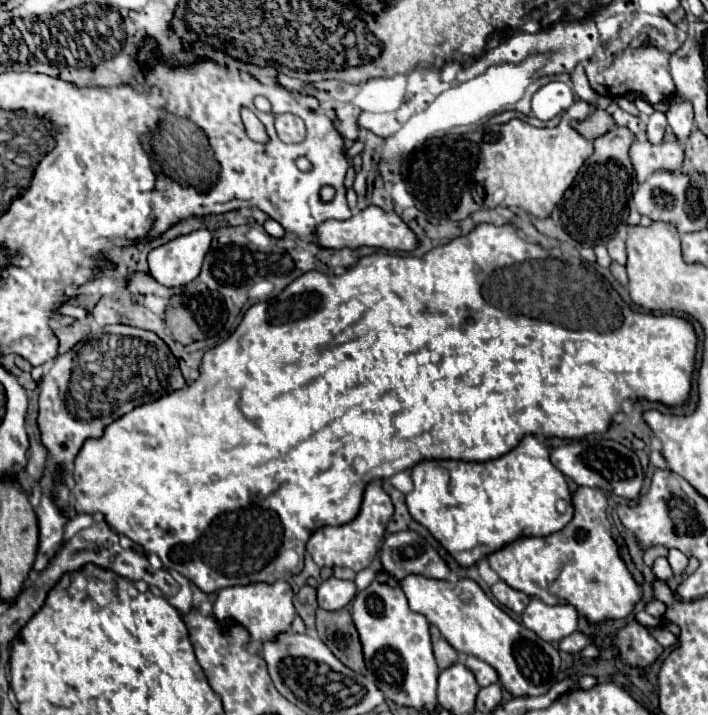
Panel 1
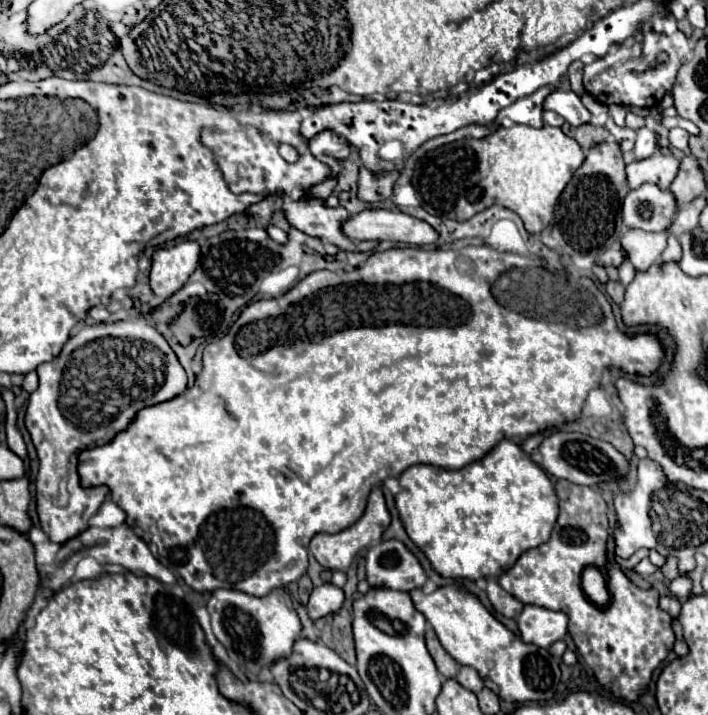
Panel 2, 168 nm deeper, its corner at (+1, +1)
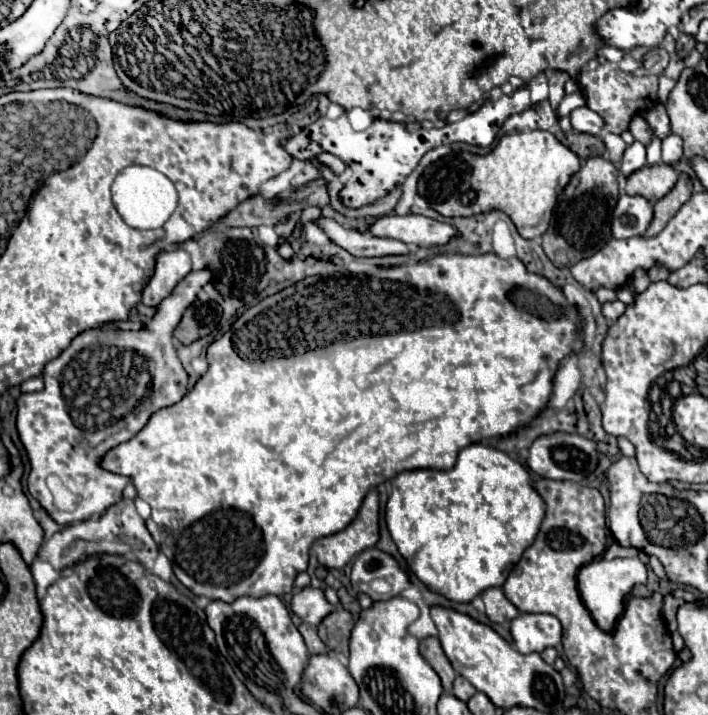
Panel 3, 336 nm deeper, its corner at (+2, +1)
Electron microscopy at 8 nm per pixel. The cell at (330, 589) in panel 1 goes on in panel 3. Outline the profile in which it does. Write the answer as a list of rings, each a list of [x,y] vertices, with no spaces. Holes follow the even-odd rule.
[[[304,588],[292,598],[292,610],[310,626],[318,626],[332,612],[332,608],[334,606],[326,600],[320,588]]]

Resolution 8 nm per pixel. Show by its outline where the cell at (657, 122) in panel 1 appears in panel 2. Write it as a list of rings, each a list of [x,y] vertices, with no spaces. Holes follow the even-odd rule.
[[[639,128],[639,130],[637,130],[635,148],[633,148],[635,160],[645,160],[645,158],[649,158],[653,152],[655,152],[655,136],[653,136],[653,130]]]

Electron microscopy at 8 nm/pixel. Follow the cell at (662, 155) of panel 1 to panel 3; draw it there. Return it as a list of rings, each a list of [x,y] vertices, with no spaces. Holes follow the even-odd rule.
[[[654,164],[636,170],[626,178],[626,194],[642,194],[644,198],[660,200],[676,184],[678,174],[670,164]]]

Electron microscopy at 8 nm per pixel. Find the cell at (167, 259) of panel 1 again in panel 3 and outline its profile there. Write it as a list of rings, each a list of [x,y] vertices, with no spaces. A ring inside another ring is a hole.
[[[184,248],[164,250],[156,256],[156,270],[148,286],[142,292],[142,302],[146,306],[158,306],[174,286],[192,272],[192,258]]]

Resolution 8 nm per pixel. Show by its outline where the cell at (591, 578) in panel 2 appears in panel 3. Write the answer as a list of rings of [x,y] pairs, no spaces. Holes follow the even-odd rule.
[[[614,558],[614,560],[594,560],[580,568],[578,572],[578,592],[592,618],[602,630],[612,630],[616,618],[624,610],[624,598],[630,594],[634,584],[646,584],[646,566],[638,558]]]

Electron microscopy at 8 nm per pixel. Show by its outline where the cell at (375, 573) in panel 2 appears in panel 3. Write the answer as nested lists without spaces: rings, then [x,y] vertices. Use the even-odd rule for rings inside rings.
[[[378,548],[364,550],[364,552],[354,560],[350,580],[352,580],[352,586],[354,586],[358,592],[366,592],[372,600],[394,598],[394,596],[398,596],[402,590],[406,590],[406,588],[410,586],[410,576],[402,570],[400,562],[398,562],[392,554],[382,552],[382,550],[378,550]]]

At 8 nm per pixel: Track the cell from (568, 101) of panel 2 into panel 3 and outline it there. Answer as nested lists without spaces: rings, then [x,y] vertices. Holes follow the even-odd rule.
[[[588,106],[572,110],[570,112],[570,122],[572,122],[572,128],[576,132],[586,132],[586,134],[598,134],[604,126],[602,118],[596,112],[592,112]]]

